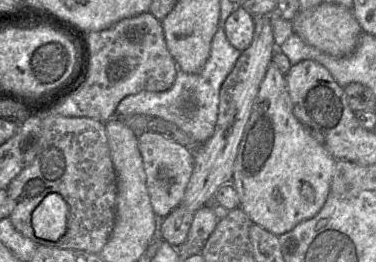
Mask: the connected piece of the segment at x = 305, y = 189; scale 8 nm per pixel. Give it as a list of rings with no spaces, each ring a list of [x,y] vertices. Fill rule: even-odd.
[[[271,61],[260,84],[235,160],[232,184],[238,192],[240,208],[254,224],[280,236],[302,221],[316,216],[330,193],[336,159],[295,116],[285,75]]]

